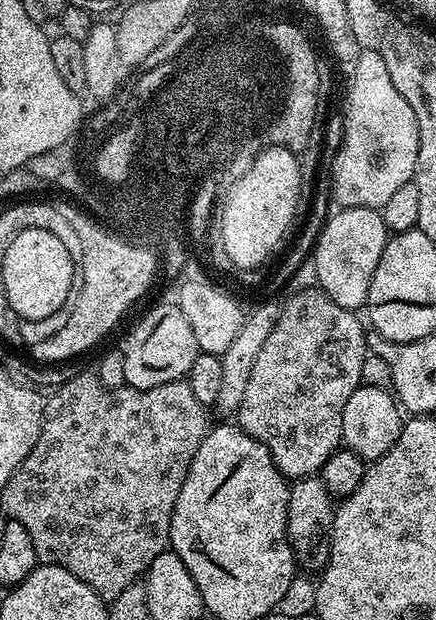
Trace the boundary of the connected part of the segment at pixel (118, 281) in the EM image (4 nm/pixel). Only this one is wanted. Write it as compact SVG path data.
M70 218L68 225L76 231L80 244L76 270L84 280L84 285L79 289L79 299L68 324L48 340L32 347L35 362L69 362L81 359L85 350L92 349L128 313L131 298L142 291L150 277L150 255L110 241L110 238L98 233L86 220Z

